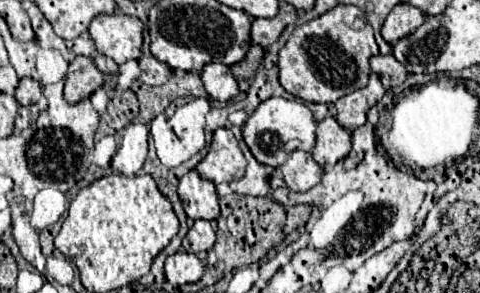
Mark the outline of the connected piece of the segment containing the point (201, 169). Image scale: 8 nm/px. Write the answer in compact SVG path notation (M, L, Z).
M217 129L207 157L195 167L195 171L203 179L209 179L219 185L223 181L229 183L233 179L241 179L245 175L245 165L247 161L233 133L229 129Z

